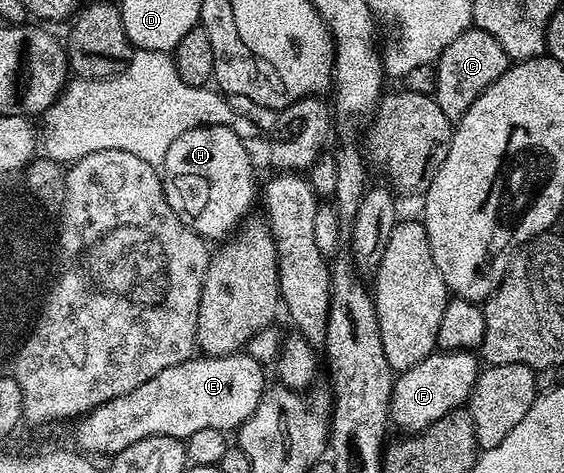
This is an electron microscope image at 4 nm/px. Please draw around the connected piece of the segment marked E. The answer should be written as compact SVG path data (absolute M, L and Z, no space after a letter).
M235 354L232 356L204 356L191 358L176 366L168 366L168 370L160 370L156 378L148 378L144 386L136 386L128 394L120 398L112 398L112 402L104 402L93 408L87 416L81 417L73 425L74 440L83 453L107 452L113 454L124 450L124 446L132 446L132 442L140 442L140 438L167 436L185 441L186 437L196 434L196 430L237 430L242 423L256 410L256 406L264 398L266 380L262 377L263 365L257 364L251 356Z

